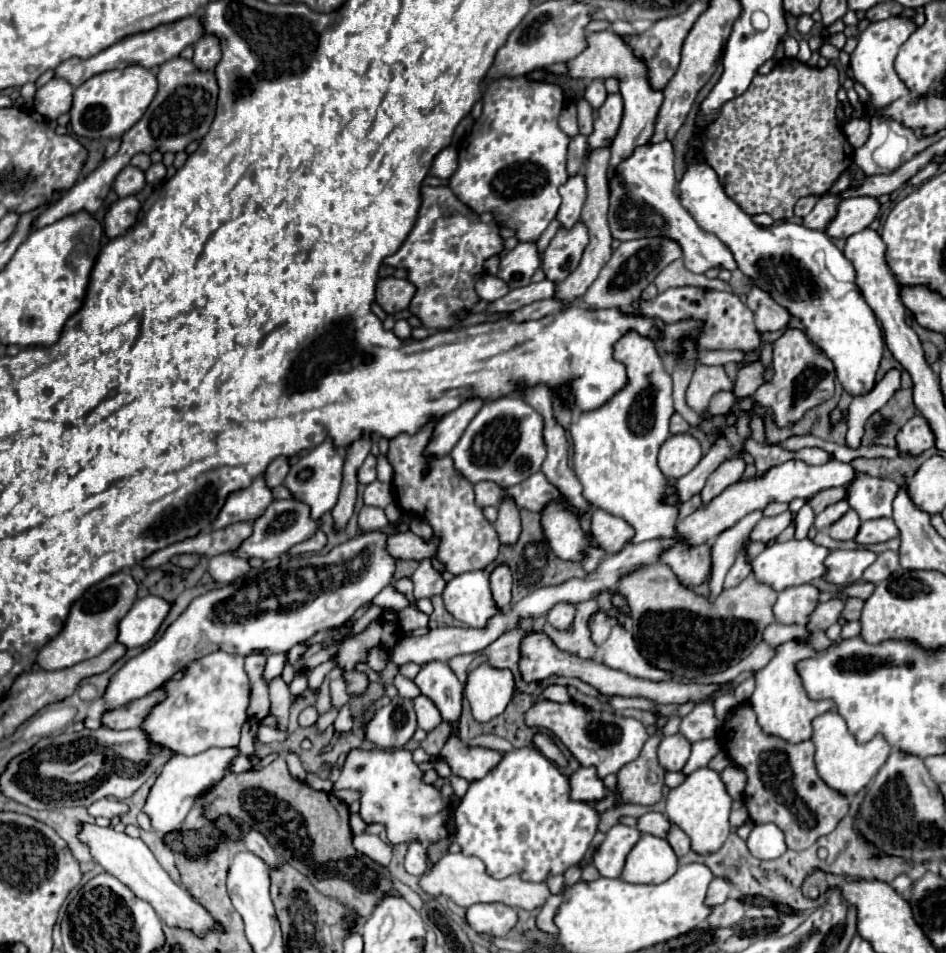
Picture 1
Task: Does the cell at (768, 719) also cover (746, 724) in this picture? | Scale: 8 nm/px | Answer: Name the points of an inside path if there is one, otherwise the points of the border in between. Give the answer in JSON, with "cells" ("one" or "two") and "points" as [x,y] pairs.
{"cells":"two","points":[[749,701],[752,710],[756,713],[760,728],[766,734],[778,736],[778,738],[790,742],[790,744],[799,744],[800,742],[811,740]]}

